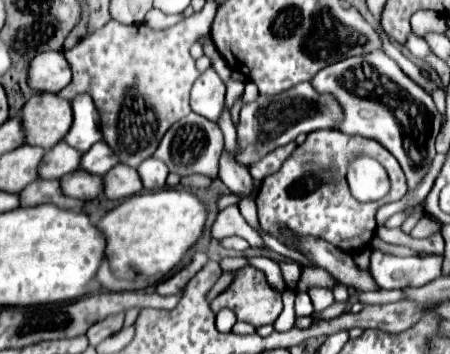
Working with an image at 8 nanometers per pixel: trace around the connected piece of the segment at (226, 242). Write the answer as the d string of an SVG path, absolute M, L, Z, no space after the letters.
M230 236L230 238L224 238L224 240L220 240L222 242L222 246L224 248L230 248L230 250L240 250L240 252L244 252L244 250L248 250L250 246L248 246L248 242L246 240L242 240L242 238L238 238L238 236Z

